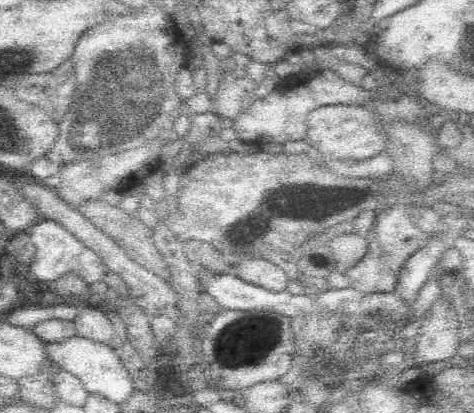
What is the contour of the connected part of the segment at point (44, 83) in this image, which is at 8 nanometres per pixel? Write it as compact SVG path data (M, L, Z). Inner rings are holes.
M62 62L62 66L54 72L24 76L16 88L16 98L30 102L48 112L48 116L58 122L70 110L74 102L76 76L72 70L72 62Z

